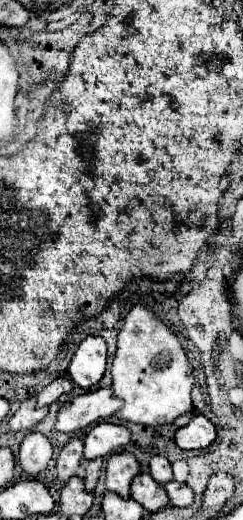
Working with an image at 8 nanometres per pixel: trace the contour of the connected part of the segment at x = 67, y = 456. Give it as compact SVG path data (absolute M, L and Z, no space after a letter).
M71 438L57 458L57 476L61 478L61 482L67 482L71 476L81 472L79 470L81 458L83 458L83 440Z

